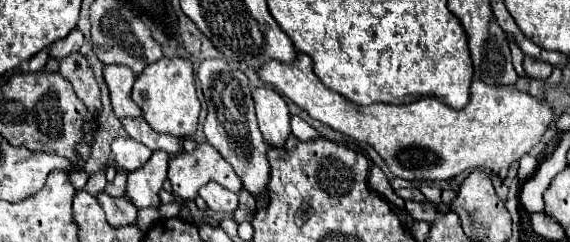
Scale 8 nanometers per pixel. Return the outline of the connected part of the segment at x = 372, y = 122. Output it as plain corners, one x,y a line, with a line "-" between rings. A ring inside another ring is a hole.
297,52
297,60
293,64
281,64
277,60
271,60
269,64
263,64
257,68
257,76
265,82
275,86
279,92
283,92
287,98
291,98
299,108
303,108
313,120
345,134
351,138
357,138
359,142
367,142
373,146
379,156
385,160
393,176
405,178
405,180
447,180
455,178
457,174
465,170
491,170
501,180
507,176
507,170
513,162
517,162
523,154
531,152
533,146
541,140
543,132
547,130
549,122
553,120
553,110
545,100
537,100
525,92
519,92
515,86
487,86
481,80
473,80
471,84
471,98
469,104
463,110
453,110
441,100
435,98
419,98
417,102
395,106
395,104
371,104
371,106
359,106
339,92
329,90
313,72
313,60
305,56
303,52

